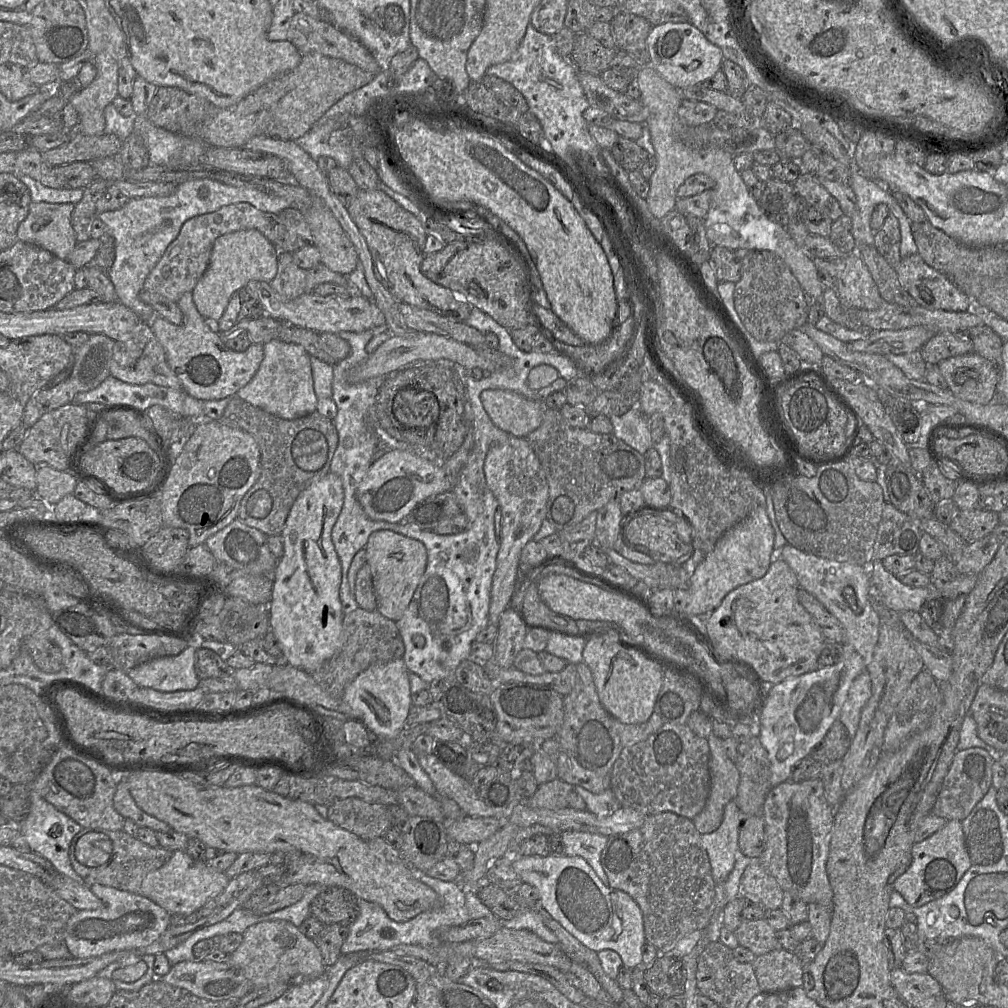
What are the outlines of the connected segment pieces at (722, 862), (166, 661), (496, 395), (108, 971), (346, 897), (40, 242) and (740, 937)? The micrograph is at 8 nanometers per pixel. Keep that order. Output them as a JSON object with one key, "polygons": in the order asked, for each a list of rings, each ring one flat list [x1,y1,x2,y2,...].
{"polygons":[[[732,800,724,807,720,826,714,832,700,835,716,884,724,883,734,869,739,850,739,831,746,818]],[[188,646,176,656,152,659,127,674,138,687,161,692,193,690,200,681,194,665,196,651,196,646]],[[487,389,481,392,480,400,493,424,518,438,536,430,548,410,545,401,530,400,510,390]],[[131,955,111,963,97,976,113,981,116,990,138,991,155,978,155,955]],[[326,887,310,904,310,916,324,926,350,926,359,915,358,898,349,890]],[[31,202,27,217,17,229,18,240,37,245,61,260,67,260,70,252,77,244,73,229,72,212,75,205,72,203]],[[764,919,743,920,734,931,739,945,748,948,756,956,781,949,776,930]]]}

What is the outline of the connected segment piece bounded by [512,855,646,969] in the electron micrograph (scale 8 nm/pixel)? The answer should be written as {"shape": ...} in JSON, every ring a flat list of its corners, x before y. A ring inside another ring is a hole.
{"shape":[[514,857,512,868,523,883,530,884,538,890,542,907,584,946,596,952,613,950,621,957,623,966,630,969,642,965,642,947,646,943,646,938,640,907,626,892,605,886,582,857]]}

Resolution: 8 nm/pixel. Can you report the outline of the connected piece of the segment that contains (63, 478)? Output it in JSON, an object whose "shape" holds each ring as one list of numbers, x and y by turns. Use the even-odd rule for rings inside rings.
{"shape":[[38,465,35,495,48,505,57,504,64,496,73,494,78,483,68,471,59,471,48,465]]}

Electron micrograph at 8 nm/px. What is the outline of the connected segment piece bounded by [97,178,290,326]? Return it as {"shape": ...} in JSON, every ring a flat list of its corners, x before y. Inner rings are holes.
{"shape":[[199,178,177,184,176,190,169,196,132,198,129,199,123,207,117,210,98,214,97,217,106,225,105,235,112,236,115,242,115,258,107,275,114,285,118,301,132,310,139,317,141,322,150,326,151,321,157,315,151,306,140,299,139,294,143,290,146,277,160,260,170,243,178,236,183,223,192,217,211,213,222,206,239,202,247,202,261,211,275,214,290,207,290,202,286,201,286,199,270,196,255,188,233,186,209,178],[201,188,208,189,208,195,206,197,199,196,199,190]]}

